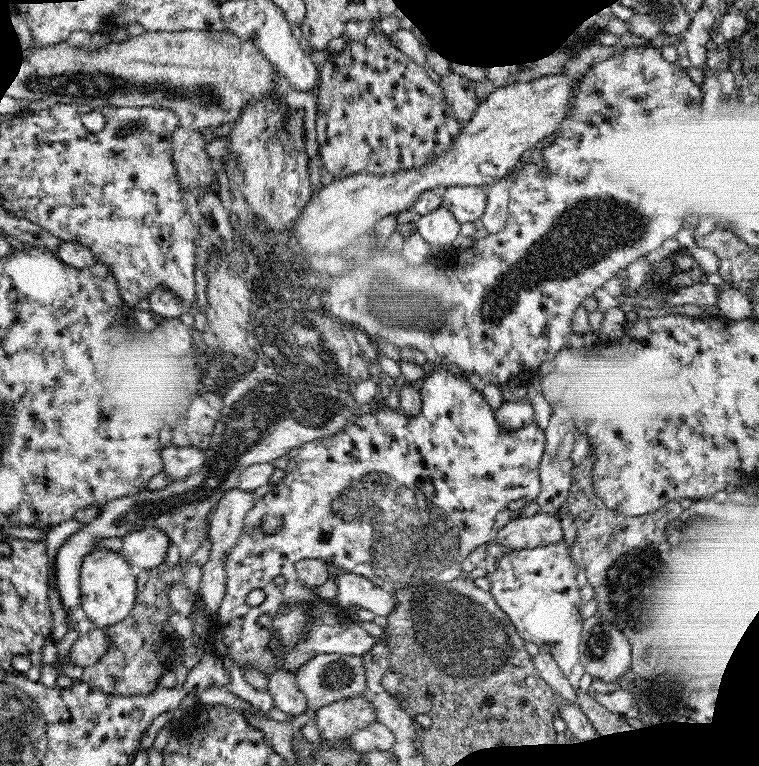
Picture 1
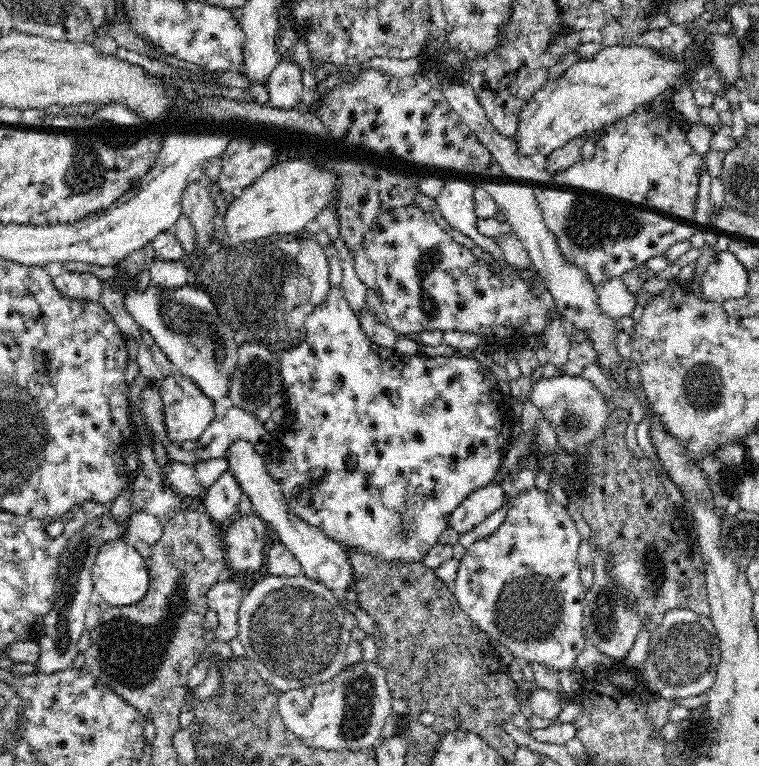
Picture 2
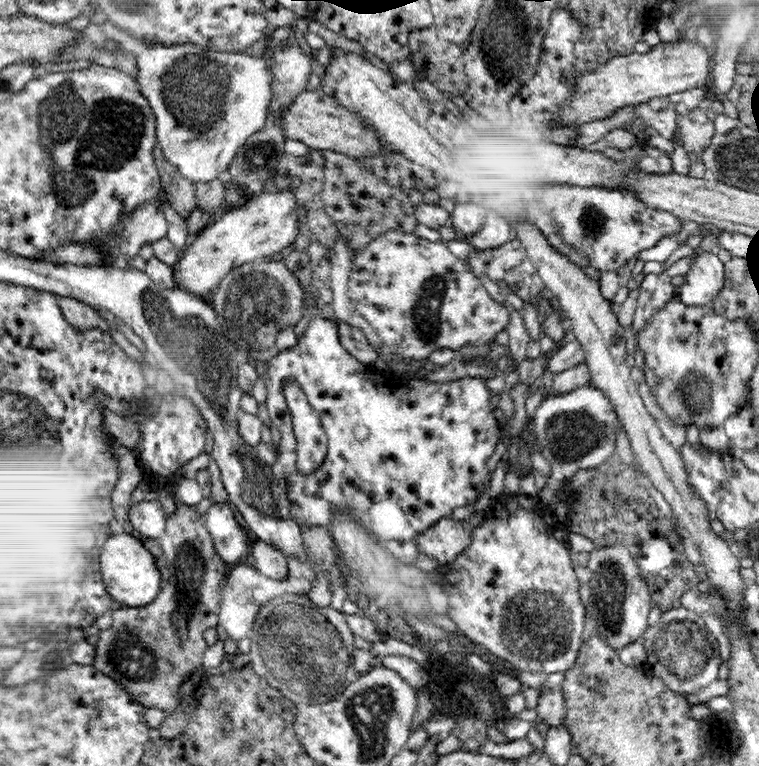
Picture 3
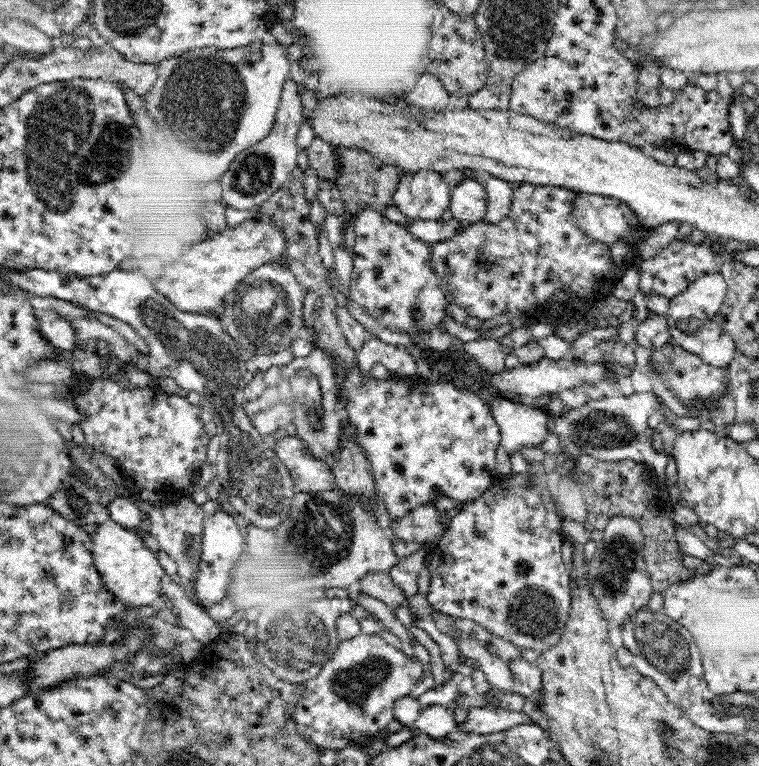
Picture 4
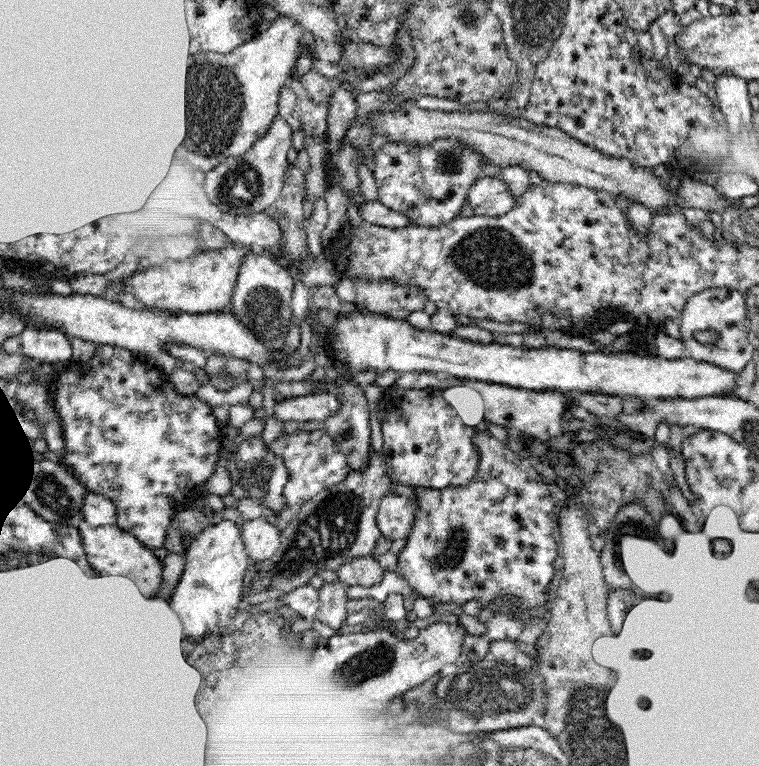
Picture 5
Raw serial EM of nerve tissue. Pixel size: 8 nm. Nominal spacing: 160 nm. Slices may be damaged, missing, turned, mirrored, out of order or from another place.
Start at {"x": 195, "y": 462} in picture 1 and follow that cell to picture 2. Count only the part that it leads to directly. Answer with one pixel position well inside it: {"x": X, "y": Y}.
{"x": 237, "y": 424}

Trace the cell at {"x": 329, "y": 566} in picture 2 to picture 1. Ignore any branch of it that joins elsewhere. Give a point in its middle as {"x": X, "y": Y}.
{"x": 355, "y": 590}

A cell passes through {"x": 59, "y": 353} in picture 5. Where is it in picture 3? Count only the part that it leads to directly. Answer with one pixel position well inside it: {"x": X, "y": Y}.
{"x": 79, "y": 315}

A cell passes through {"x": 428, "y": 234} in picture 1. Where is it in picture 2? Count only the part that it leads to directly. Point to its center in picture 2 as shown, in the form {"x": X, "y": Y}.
{"x": 456, "y": 204}

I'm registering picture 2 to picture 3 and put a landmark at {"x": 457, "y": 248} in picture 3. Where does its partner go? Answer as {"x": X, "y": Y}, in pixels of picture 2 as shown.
{"x": 447, "y": 219}

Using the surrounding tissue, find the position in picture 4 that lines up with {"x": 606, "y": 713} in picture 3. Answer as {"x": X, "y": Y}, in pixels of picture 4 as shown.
{"x": 593, "y": 712}

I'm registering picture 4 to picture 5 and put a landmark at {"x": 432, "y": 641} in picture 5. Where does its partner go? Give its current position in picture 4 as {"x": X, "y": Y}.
{"x": 438, "y": 646}

